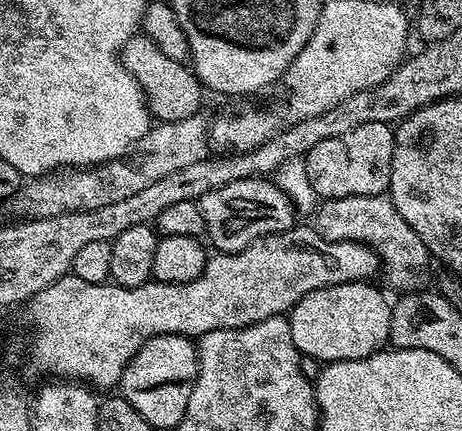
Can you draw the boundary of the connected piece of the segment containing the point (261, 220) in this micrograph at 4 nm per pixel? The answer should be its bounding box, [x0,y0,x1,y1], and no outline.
[197,178,297,253]

